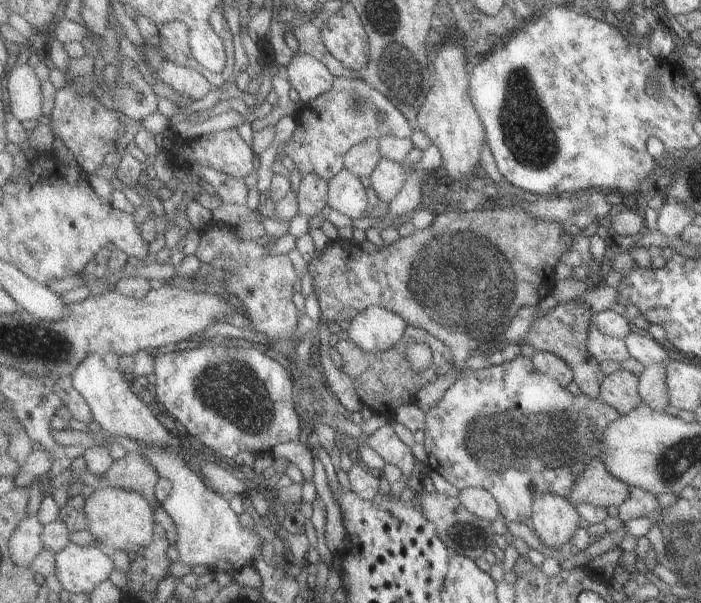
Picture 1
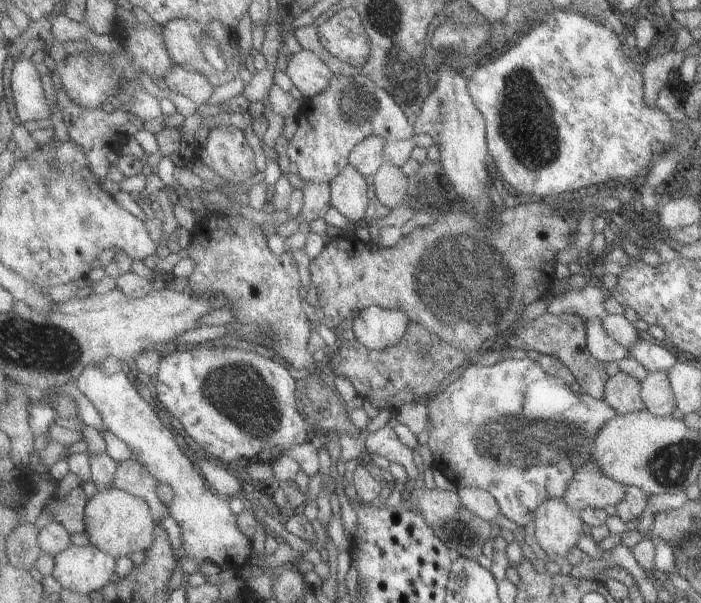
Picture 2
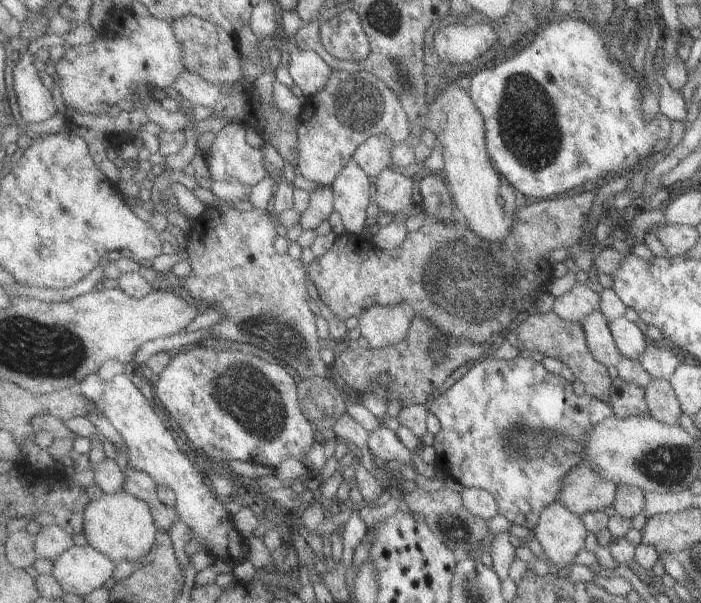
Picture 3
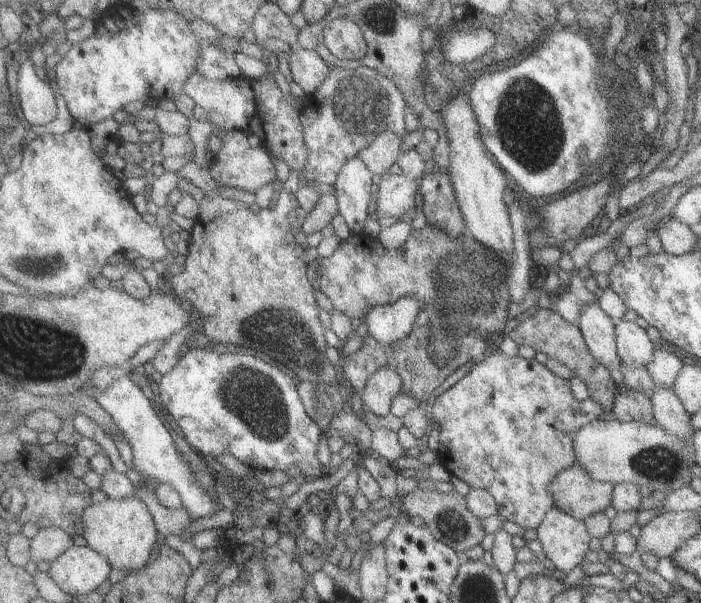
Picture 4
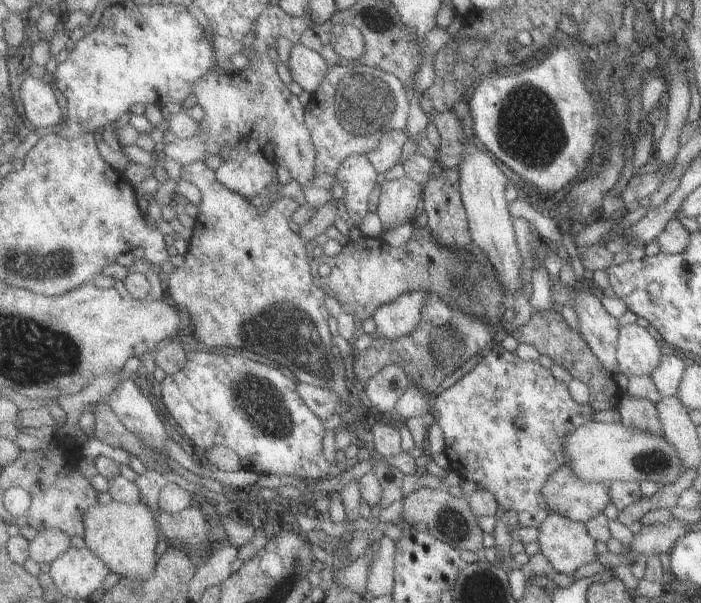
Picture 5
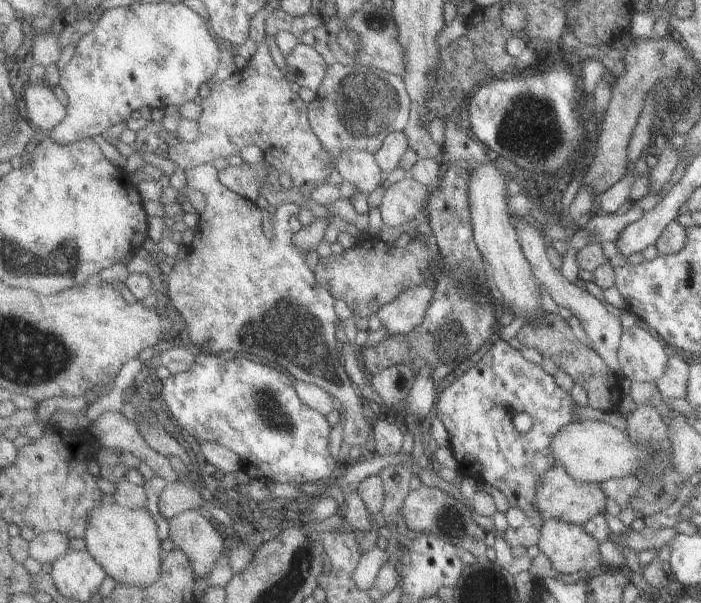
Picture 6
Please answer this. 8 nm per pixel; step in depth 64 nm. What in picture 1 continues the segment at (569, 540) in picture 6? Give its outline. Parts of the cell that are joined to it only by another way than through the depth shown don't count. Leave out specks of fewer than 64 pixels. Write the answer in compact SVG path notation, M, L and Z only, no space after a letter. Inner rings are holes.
M535 492L531 520L543 544L559 548L569 542L579 528L579 516L577 506L569 498L553 492Z

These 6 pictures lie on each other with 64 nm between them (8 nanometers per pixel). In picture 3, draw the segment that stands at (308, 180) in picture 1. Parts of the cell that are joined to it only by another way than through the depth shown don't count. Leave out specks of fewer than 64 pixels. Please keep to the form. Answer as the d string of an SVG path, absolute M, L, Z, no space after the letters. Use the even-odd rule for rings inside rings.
M317 186L317 190L311 192L309 208L303 212L301 226L303 230L317 228L323 220L327 220L335 212L335 192L331 186Z

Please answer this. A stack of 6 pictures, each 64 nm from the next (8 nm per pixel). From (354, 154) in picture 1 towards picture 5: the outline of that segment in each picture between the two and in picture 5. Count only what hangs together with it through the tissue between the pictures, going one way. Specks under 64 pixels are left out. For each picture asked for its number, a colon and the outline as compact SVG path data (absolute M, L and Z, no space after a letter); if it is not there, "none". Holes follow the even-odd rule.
2: M371 136L359 144L351 156L349 156L349 166L355 166L361 174L365 176L375 176L379 168L385 164L385 138Z
3: M371 136L353 156L353 162L363 166L369 176L379 176L383 170L391 166L391 150L393 140L389 136Z
4: M385 132L379 138L375 138L371 146L363 148L363 152L359 152L357 158L361 158L373 170L373 174L383 176L393 164L397 164L403 142L405 138L399 138L393 132Z
5: M389 132L377 150L369 152L367 158L373 162L373 166L379 170L379 172L387 172L391 170L393 166L397 166L399 162L403 162L403 148L407 144L411 136L407 136L407 132Z

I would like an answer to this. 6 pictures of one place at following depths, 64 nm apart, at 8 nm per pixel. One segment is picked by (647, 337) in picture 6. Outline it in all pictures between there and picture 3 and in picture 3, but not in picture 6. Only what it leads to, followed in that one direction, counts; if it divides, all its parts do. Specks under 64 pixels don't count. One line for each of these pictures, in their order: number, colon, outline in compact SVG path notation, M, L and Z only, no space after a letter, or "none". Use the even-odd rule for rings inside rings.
3: M617 318L609 322L611 332L621 348L621 352L625 354L625 358L633 358L637 360L645 348L649 346L649 338L639 330L639 326L635 322L629 322L627 318Z
4: M619 320L615 332L623 364L631 368L645 368L653 360L657 344L647 336L647 332L637 322Z
5: M627 324L621 326L617 356L621 372L627 378L653 374L653 370L661 364L663 358L661 342L655 336L651 336L643 326Z

